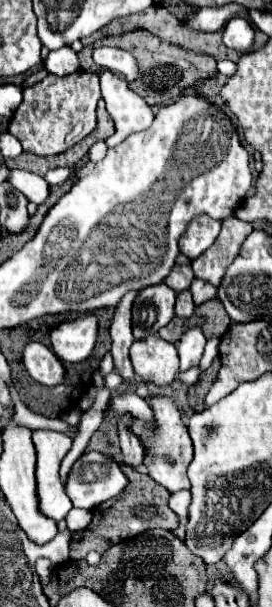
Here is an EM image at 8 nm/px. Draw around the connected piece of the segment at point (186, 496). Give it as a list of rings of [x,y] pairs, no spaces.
[[[179,491],[179,493],[173,493],[171,499],[169,499],[169,505],[171,509],[177,513],[179,517],[179,529],[187,525],[189,521],[189,503],[191,503],[191,493],[189,491]]]

